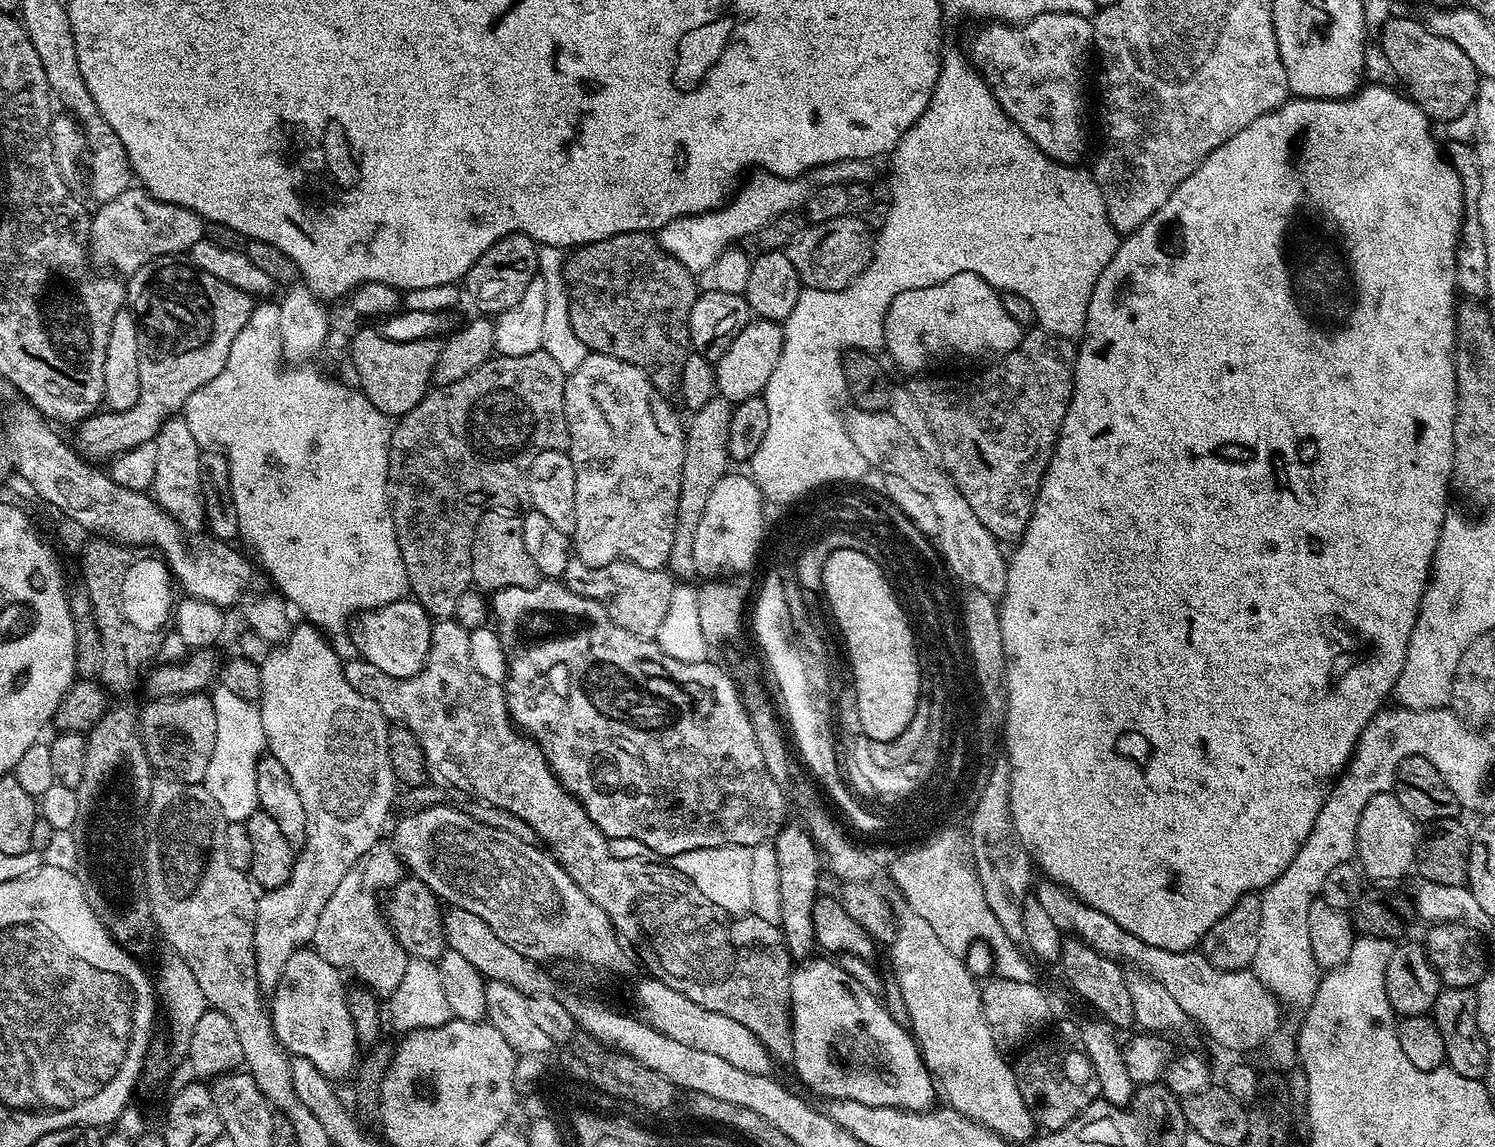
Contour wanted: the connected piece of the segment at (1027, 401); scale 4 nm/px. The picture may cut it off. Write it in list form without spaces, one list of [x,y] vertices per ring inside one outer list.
[[[1036,326],[1025,331],[1010,354],[989,363],[985,372],[969,380],[959,380],[956,376],[920,374],[909,379],[912,381],[907,381],[906,387],[914,394],[914,402],[918,402],[922,414],[926,414],[930,422],[930,430],[934,430],[934,438],[938,438],[939,463],[951,476],[966,502],[970,502],[970,510],[978,514],[978,522],[982,522],[982,526],[986,526],[986,530],[990,530],[990,534],[994,534],[998,541],[1019,542],[1024,537],[1040,483],[1056,449],[1060,427],[1070,406],[1077,351],[1077,345],[1065,336],[1055,336]]]

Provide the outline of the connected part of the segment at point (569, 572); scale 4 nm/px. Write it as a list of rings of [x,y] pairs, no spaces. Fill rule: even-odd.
[[[575,558],[566,566],[562,583],[574,594],[582,594],[582,598],[611,606],[618,613],[623,628],[647,640],[658,634],[662,618],[666,618],[666,610],[670,610],[674,587],[673,577],[664,568],[646,570],[646,566],[638,566],[629,560],[615,560],[606,566],[590,566]]]

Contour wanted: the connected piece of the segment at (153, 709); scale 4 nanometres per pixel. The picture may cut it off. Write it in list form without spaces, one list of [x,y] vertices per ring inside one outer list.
[[[187,692],[184,696],[171,696],[161,700],[148,700],[139,709],[140,736],[153,769],[165,768],[187,784],[199,784],[210,766],[214,742],[218,734],[218,718],[214,714],[211,695]]]

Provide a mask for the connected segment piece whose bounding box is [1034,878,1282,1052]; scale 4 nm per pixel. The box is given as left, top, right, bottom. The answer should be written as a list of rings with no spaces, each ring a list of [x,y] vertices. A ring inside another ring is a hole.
[[[1037,879],[1034,895],[1061,933],[1079,938],[1083,944],[1090,946],[1090,950],[1109,956],[1121,966],[1142,971],[1166,986],[1191,1023],[1196,1028],[1200,1027],[1218,1047],[1228,1052],[1252,1052],[1277,1031],[1275,1028],[1280,1024],[1281,1001],[1257,978],[1255,972],[1227,972],[1215,968],[1200,950],[1175,952],[1150,946],[1122,930],[1122,926],[1106,918],[1102,910],[1094,910],[1094,906],[1083,904],[1068,889],[1061,888],[1050,879]]]

